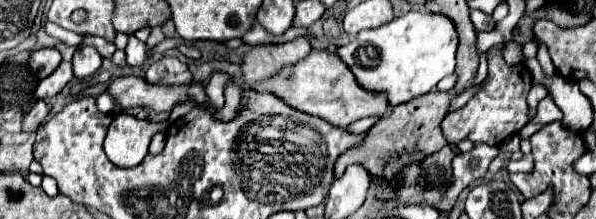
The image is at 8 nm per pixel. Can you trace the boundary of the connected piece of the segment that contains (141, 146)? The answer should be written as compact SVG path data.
M116 114L116 118L112 120L112 124L110 124L110 128L108 128L108 134L106 134L106 140L104 140L104 152L106 152L106 156L110 158L110 162L114 162L116 166L120 166L120 168L132 168L132 166L138 166L142 160L144 160L144 156L148 154L148 146L150 146L150 140L152 140L152 136L156 134L156 132L166 132L169 126L168 120L164 122L164 130L160 130L160 126L158 124L162 124L162 122L155 123L150 122L150 120L140 120L140 118L136 118L136 116L130 116L130 114Z

